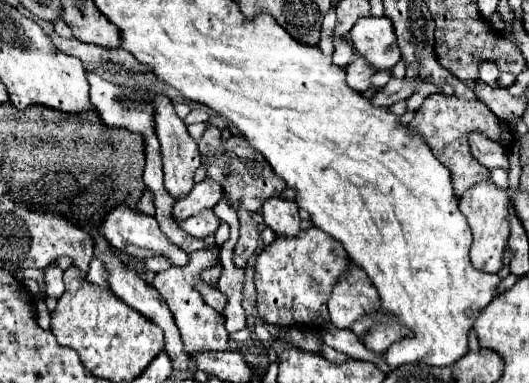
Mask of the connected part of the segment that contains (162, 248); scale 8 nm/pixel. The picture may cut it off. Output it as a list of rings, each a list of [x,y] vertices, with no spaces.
[[[116,206],[116,208],[104,218],[104,222],[102,222],[102,226],[100,226],[100,234],[102,234],[106,240],[110,240],[110,244],[112,244],[116,250],[126,252],[126,254],[130,254],[130,256],[136,256],[136,258],[140,258],[140,260],[146,260],[146,258],[150,258],[150,256],[160,254],[160,256],[168,258],[168,260],[172,262],[172,266],[186,266],[188,256],[190,256],[190,254],[186,254],[182,248],[174,246],[174,244],[162,234],[162,230],[158,228],[156,218],[146,216],[146,214],[140,214],[138,210],[130,210],[128,206]]]

